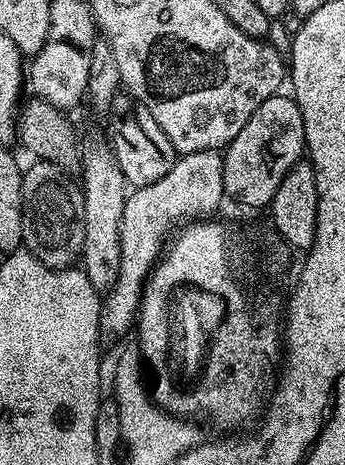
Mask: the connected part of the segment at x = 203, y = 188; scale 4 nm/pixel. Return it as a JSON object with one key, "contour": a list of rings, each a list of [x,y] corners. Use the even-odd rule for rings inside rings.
{"contour":[[[213,149],[181,154],[175,160],[172,171],[164,175],[164,179],[159,179],[156,183],[148,183],[148,187],[134,189],[127,196],[124,215],[120,219],[120,269],[116,275],[116,283],[111,289],[105,290],[101,298],[102,310],[98,332],[105,340],[107,337],[108,340],[114,341],[117,337],[124,336],[129,329],[131,332],[135,328],[138,310],[142,307],[142,291],[146,288],[146,279],[158,264],[158,258],[167,248],[175,230],[187,223],[197,223],[215,216],[214,212],[217,211],[218,204],[224,201],[226,191],[222,179],[222,159],[223,154]]]}

